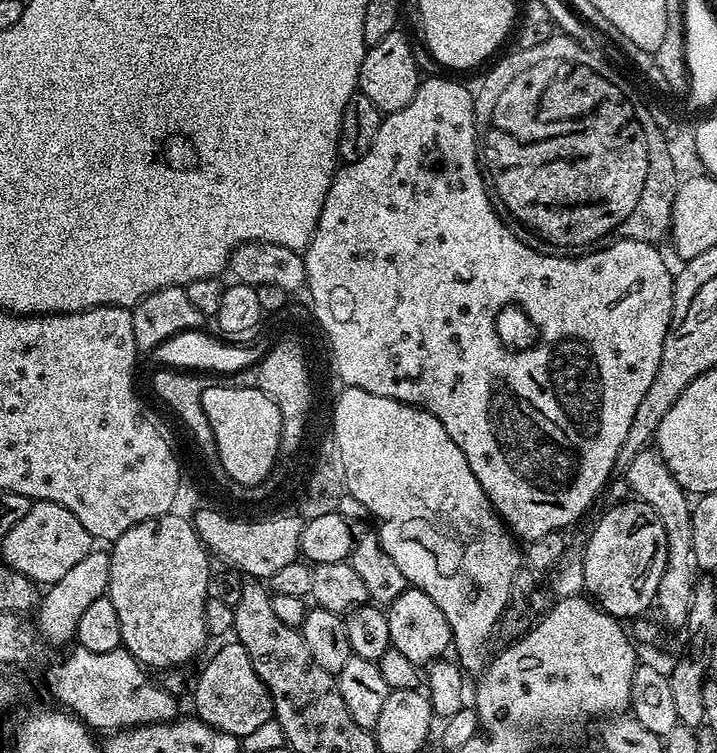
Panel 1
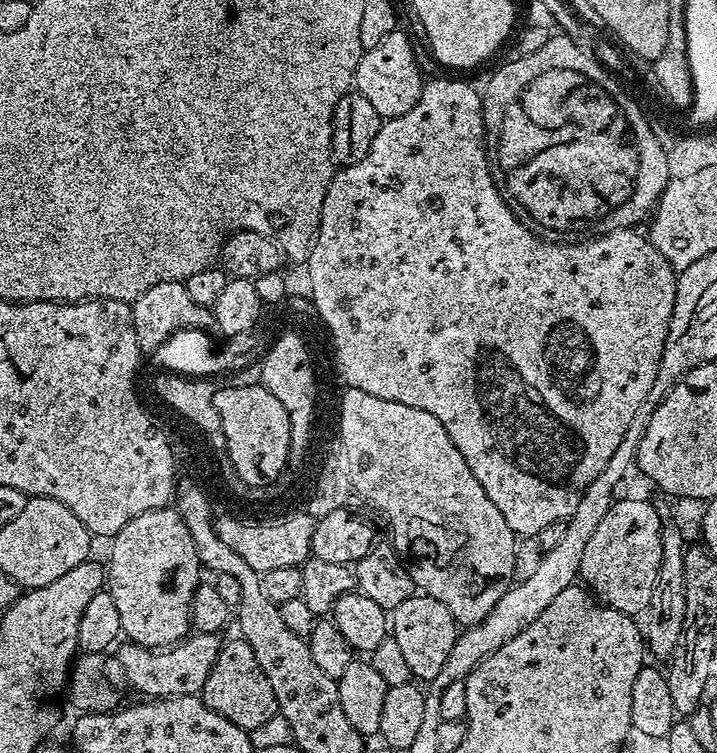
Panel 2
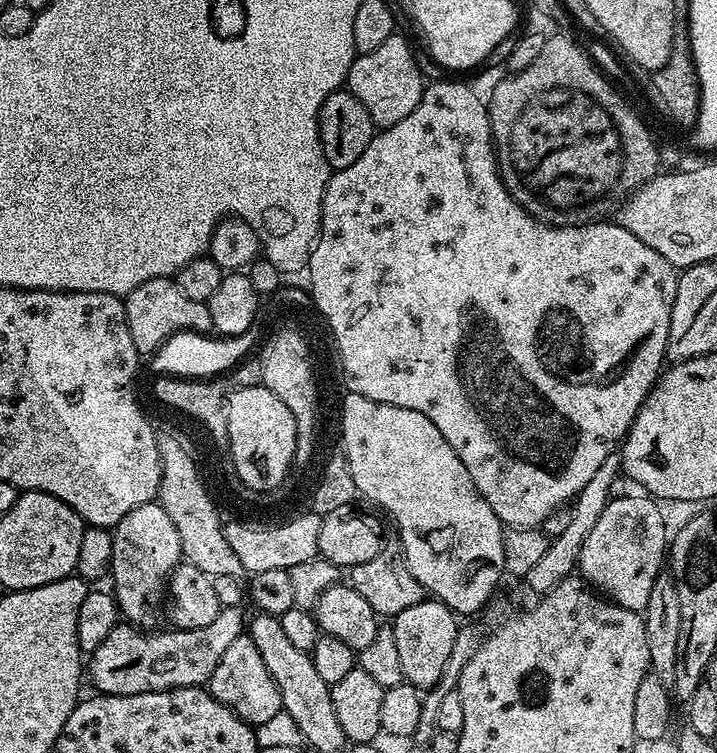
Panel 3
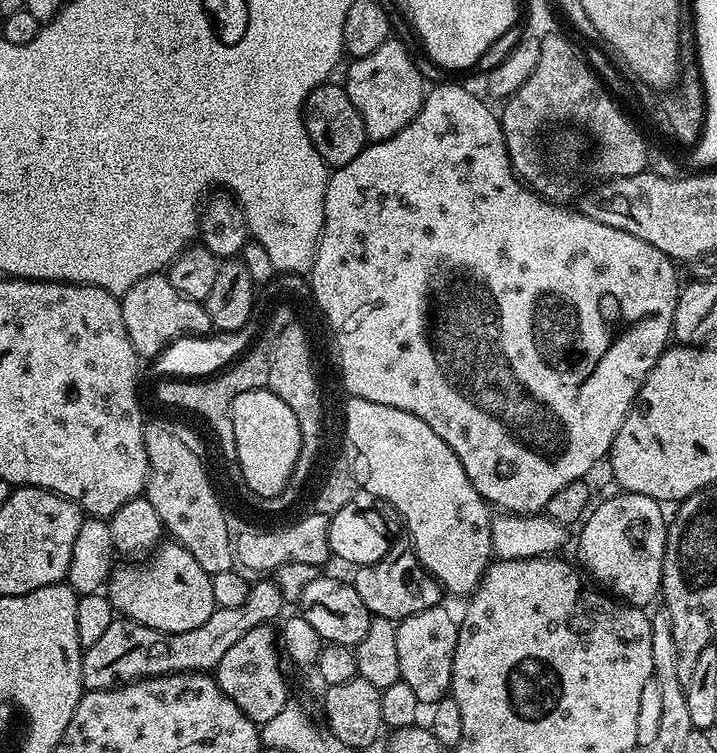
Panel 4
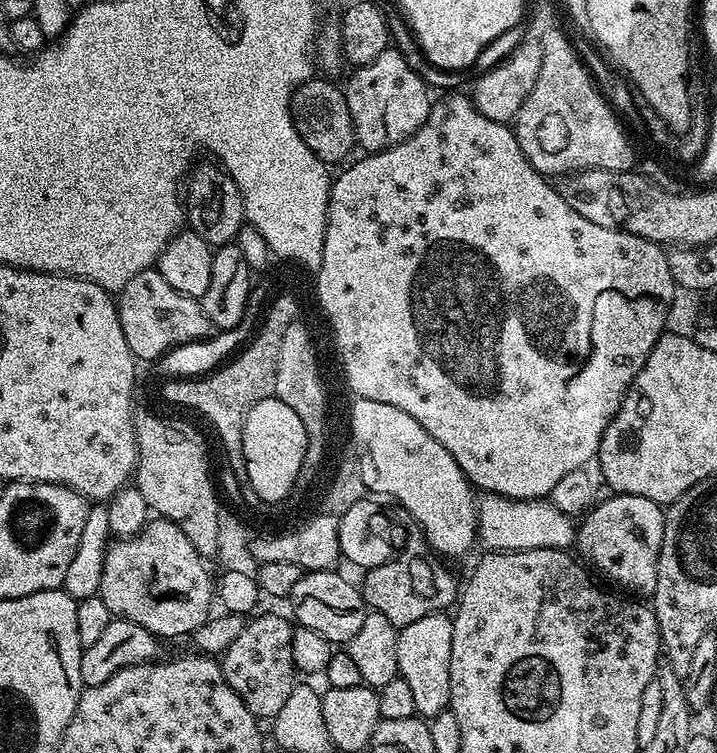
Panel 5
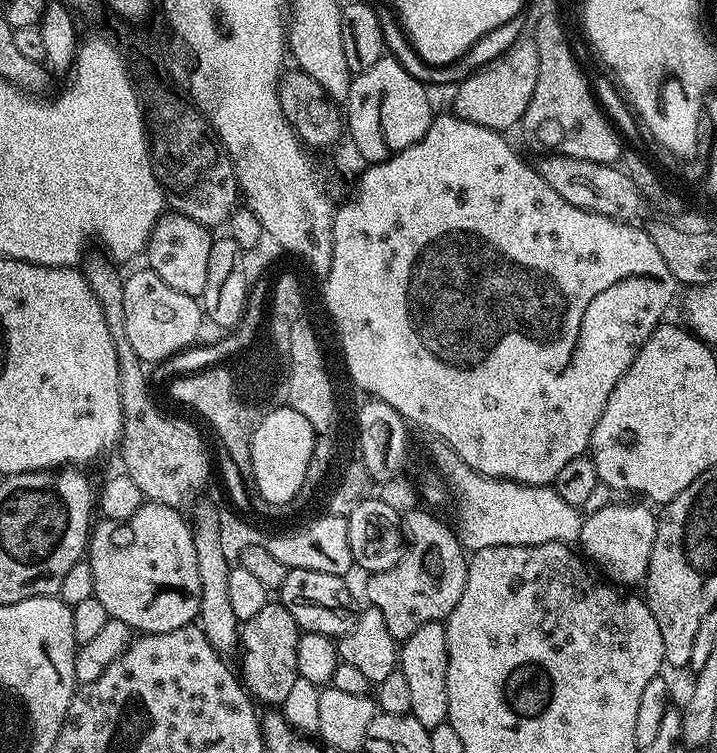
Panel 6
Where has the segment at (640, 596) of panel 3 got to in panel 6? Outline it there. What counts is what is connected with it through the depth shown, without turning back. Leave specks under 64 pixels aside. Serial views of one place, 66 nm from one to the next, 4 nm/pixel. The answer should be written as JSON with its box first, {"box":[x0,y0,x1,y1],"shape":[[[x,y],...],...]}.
{"box":[579,503,657,586],"shape":[[[610,503],[602,510],[584,516],[579,547],[593,565],[596,563],[605,572],[603,575],[613,585],[625,586],[624,584],[636,583],[639,585],[648,575],[650,550],[654,550],[657,519],[655,511],[651,512],[640,504]]]}

